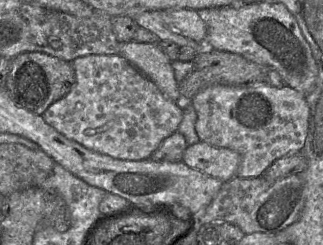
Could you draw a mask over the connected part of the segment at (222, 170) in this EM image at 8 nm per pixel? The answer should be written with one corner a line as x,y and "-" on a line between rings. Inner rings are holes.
199,141
186,148
182,161
187,166
225,183
237,176
241,156
231,149

